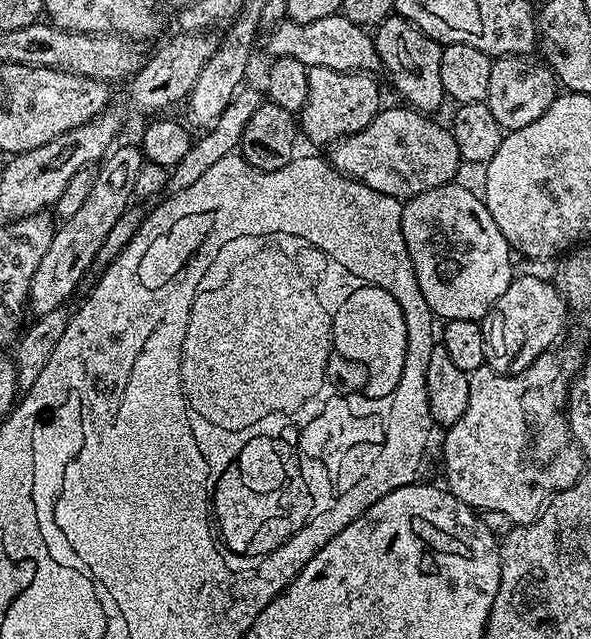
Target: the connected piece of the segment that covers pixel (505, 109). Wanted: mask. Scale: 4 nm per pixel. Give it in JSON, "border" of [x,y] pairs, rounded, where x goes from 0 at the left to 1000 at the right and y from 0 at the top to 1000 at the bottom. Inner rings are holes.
{"border":[[[851,86],[834,92],[831,102],[831,127],[824,131],[824,152],[831,177],[838,177],[838,189],[844,189],[849,202],[870,205],[885,196],[898,196],[919,177],[926,177],[931,164],[942,156],[946,131],[936,110],[920,97],[892,86]]]}

